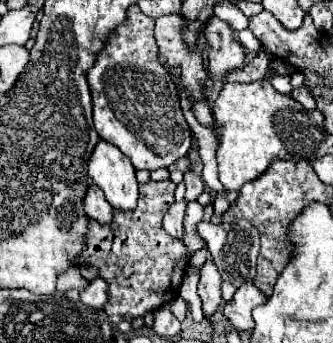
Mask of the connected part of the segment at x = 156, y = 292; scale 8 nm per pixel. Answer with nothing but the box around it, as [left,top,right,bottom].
[78,181,190,325]

